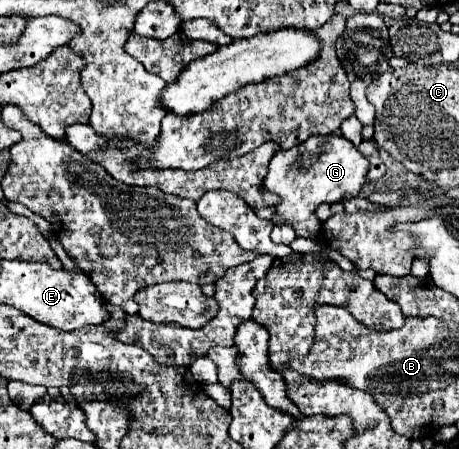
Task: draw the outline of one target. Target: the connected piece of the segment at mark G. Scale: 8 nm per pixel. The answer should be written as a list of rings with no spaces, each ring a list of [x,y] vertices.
[[[341,133],[331,135],[315,135],[293,147],[291,151],[277,151],[275,159],[269,163],[269,175],[263,181],[263,189],[275,195],[281,195],[281,203],[275,207],[277,217],[273,223],[287,223],[301,237],[315,237],[321,231],[321,223],[315,217],[315,209],[321,203],[339,203],[349,197],[349,191],[361,191],[365,183],[365,175],[369,171],[369,161],[359,149],[345,139]]]

